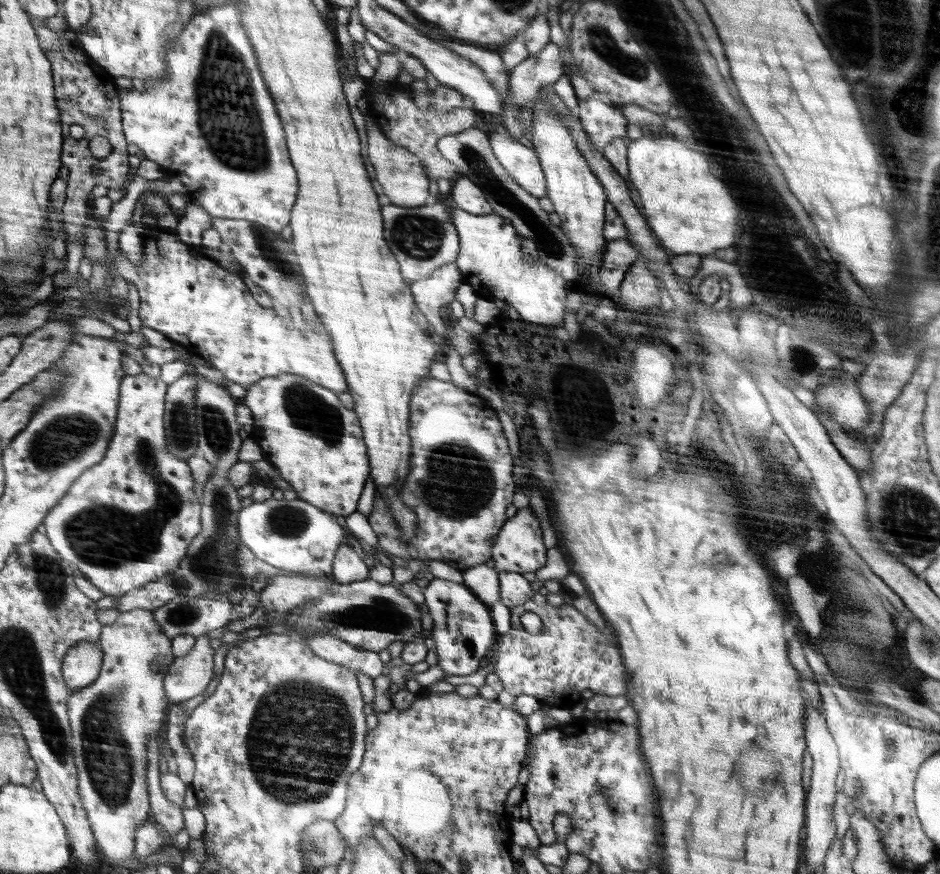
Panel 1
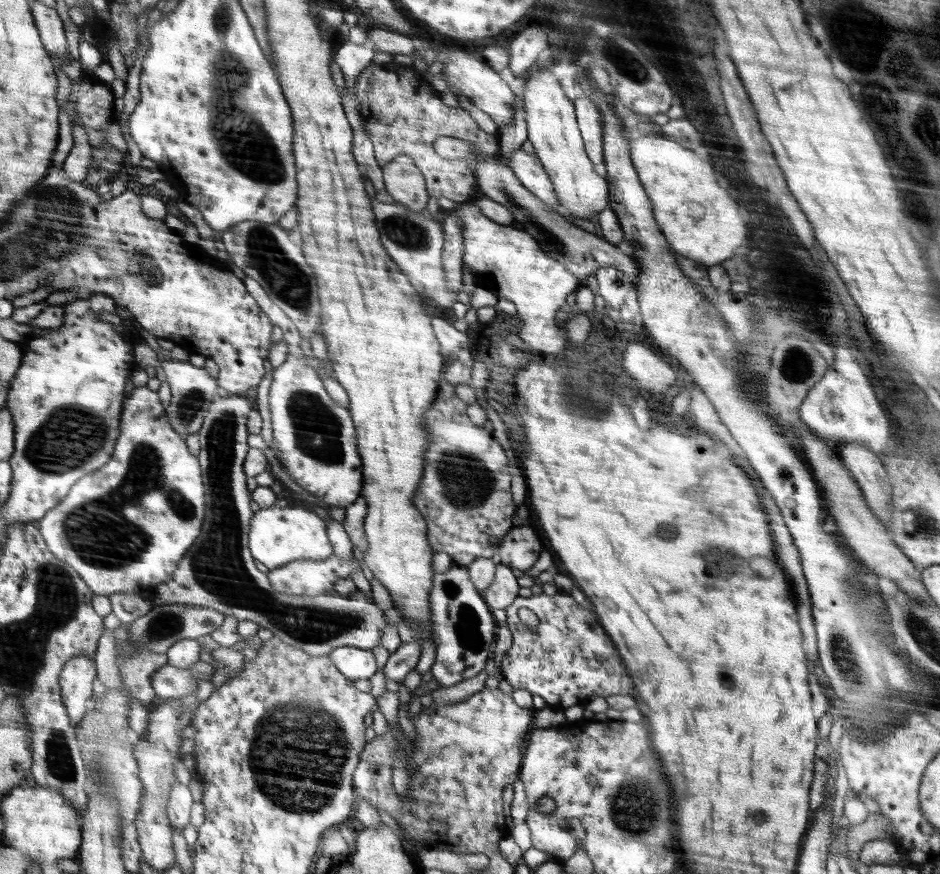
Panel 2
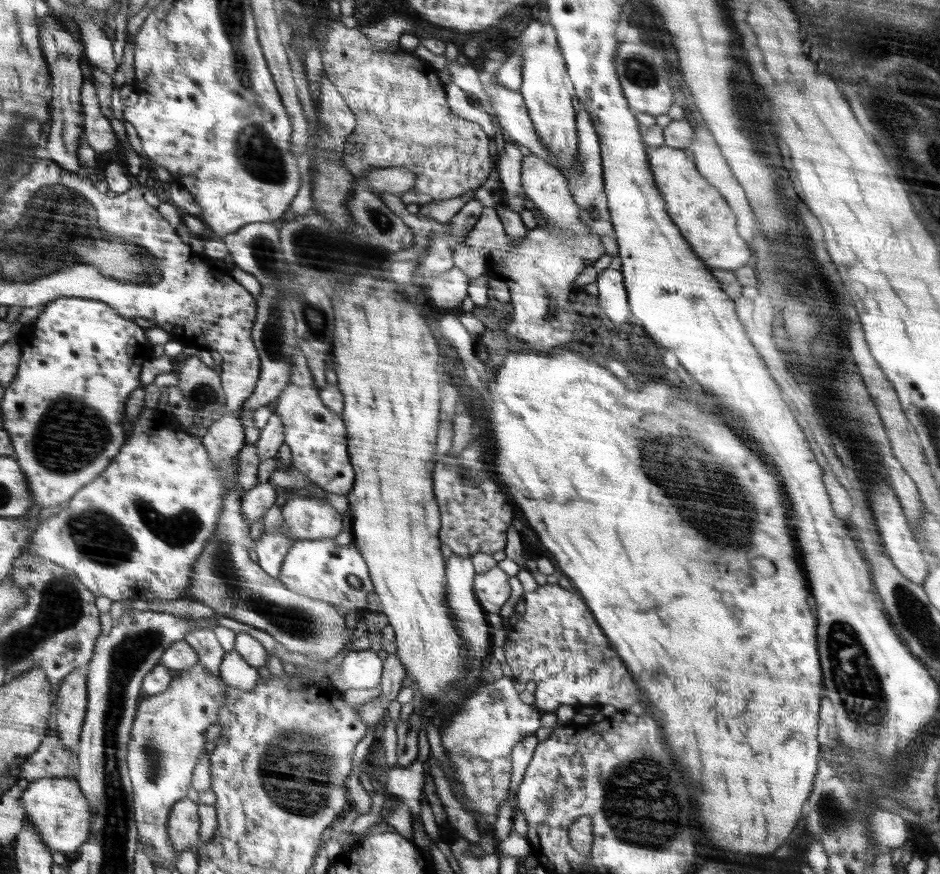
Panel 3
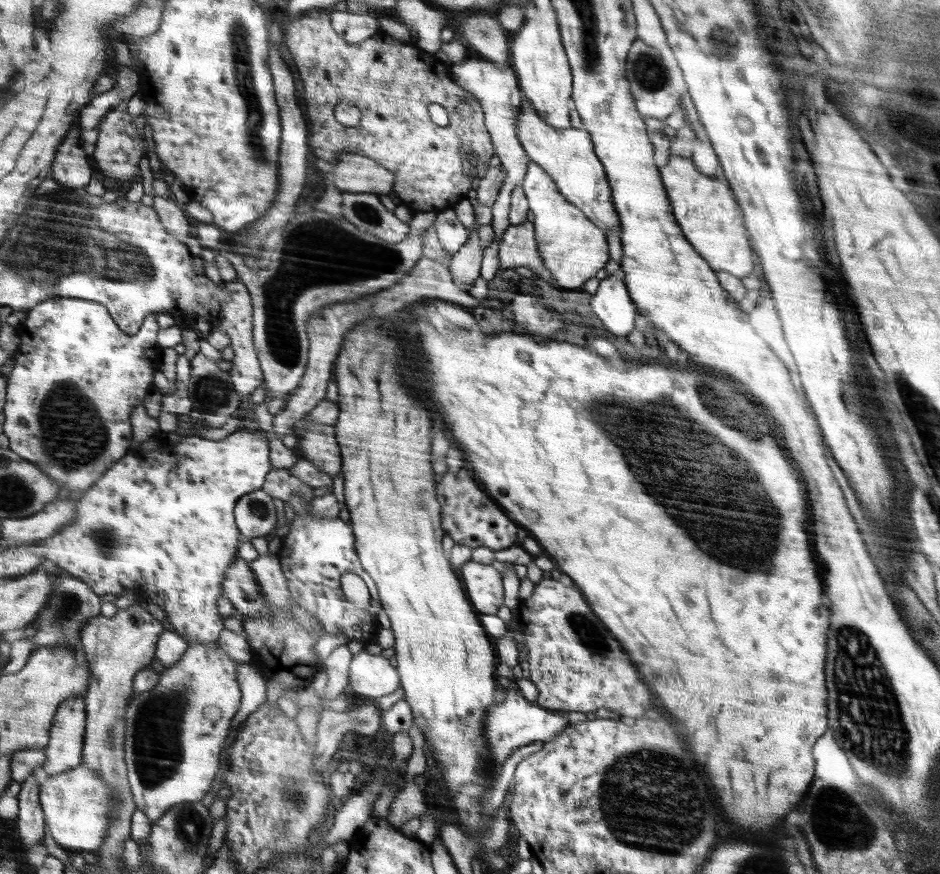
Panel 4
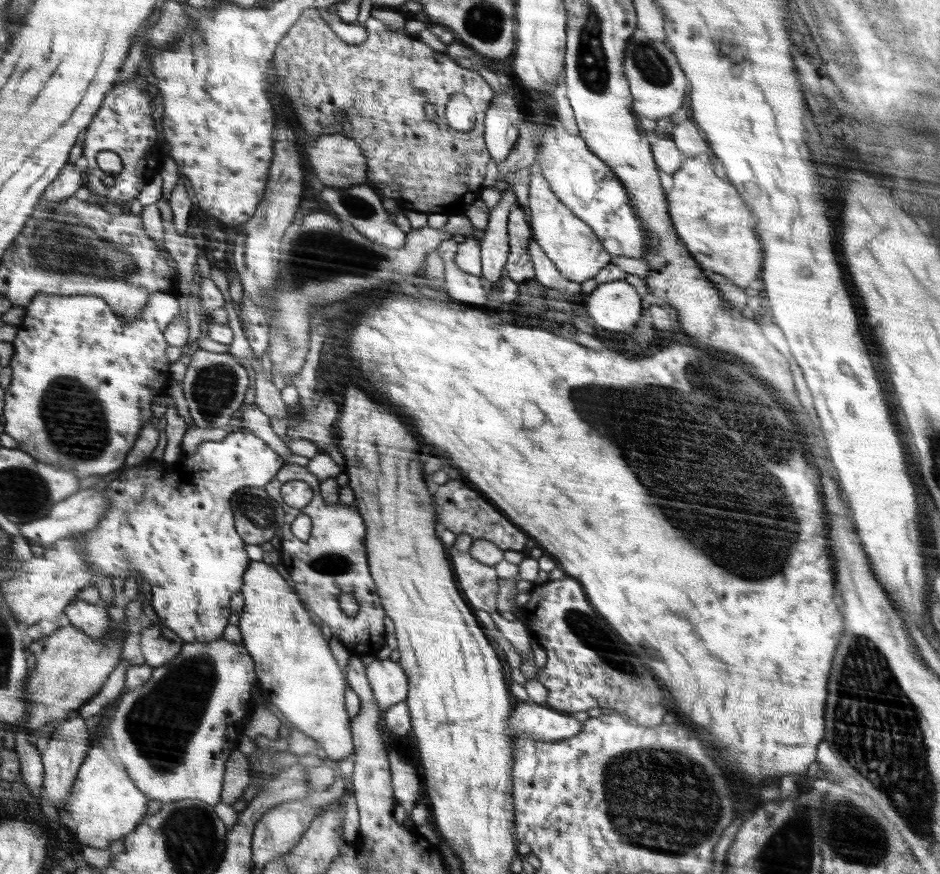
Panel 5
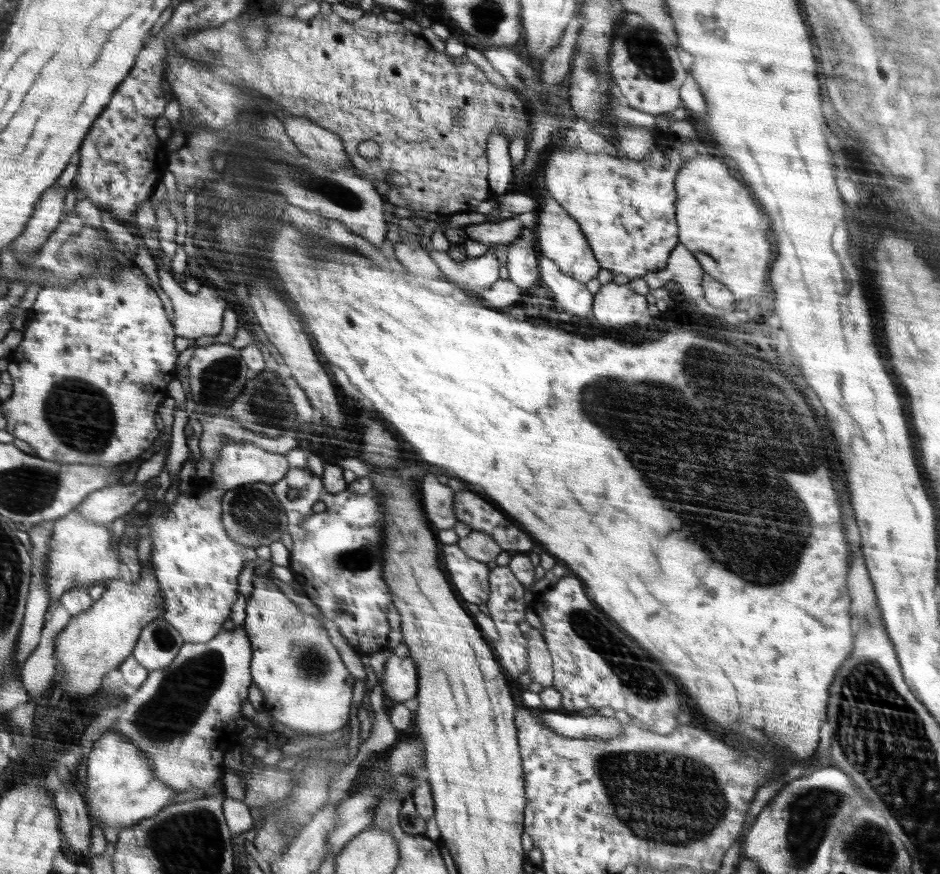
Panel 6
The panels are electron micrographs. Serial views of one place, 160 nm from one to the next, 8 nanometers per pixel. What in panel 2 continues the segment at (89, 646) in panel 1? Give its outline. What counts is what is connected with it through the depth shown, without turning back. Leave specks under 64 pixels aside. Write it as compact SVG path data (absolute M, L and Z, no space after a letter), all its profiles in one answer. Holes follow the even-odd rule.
M74 656L70 664L66 664L66 672L62 672L61 695L66 696L66 704L70 704L70 716L74 716L74 728L86 714L88 702L97 677L96 664L88 656Z

